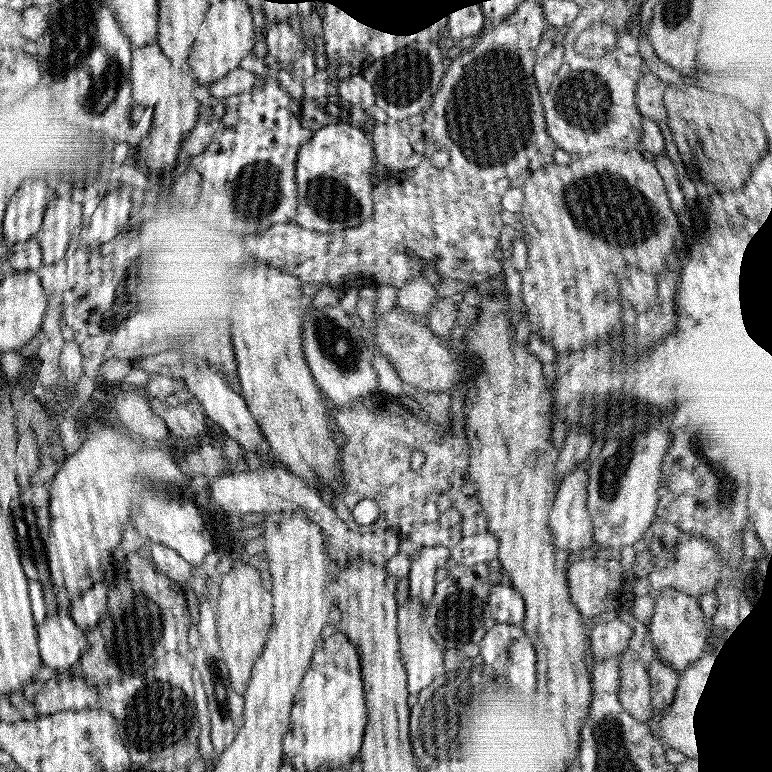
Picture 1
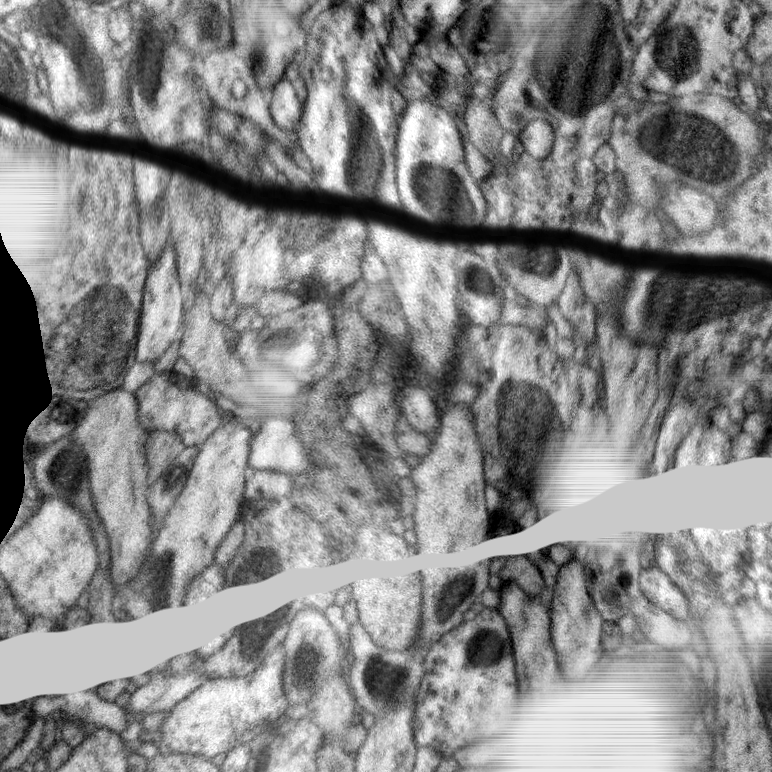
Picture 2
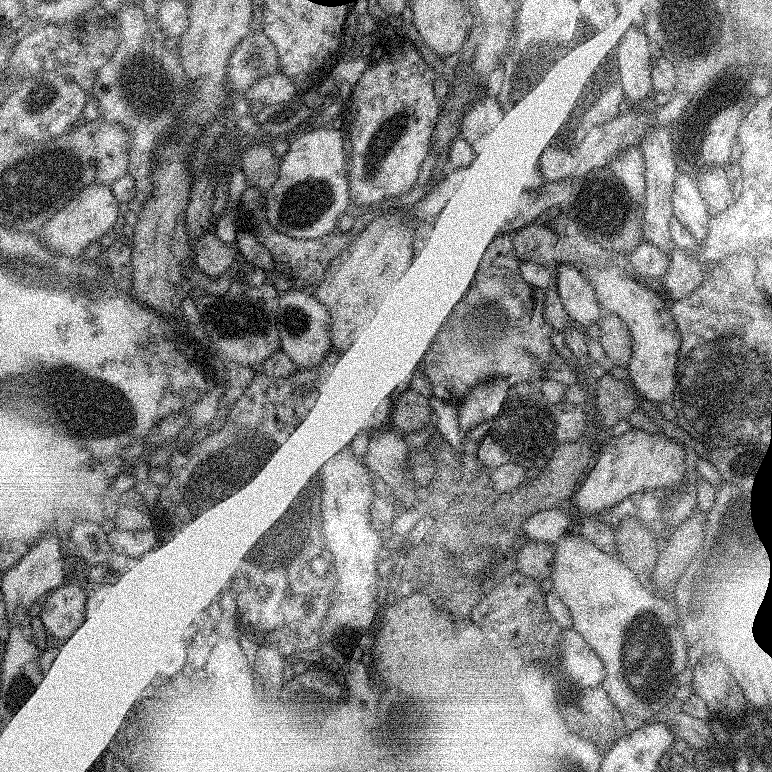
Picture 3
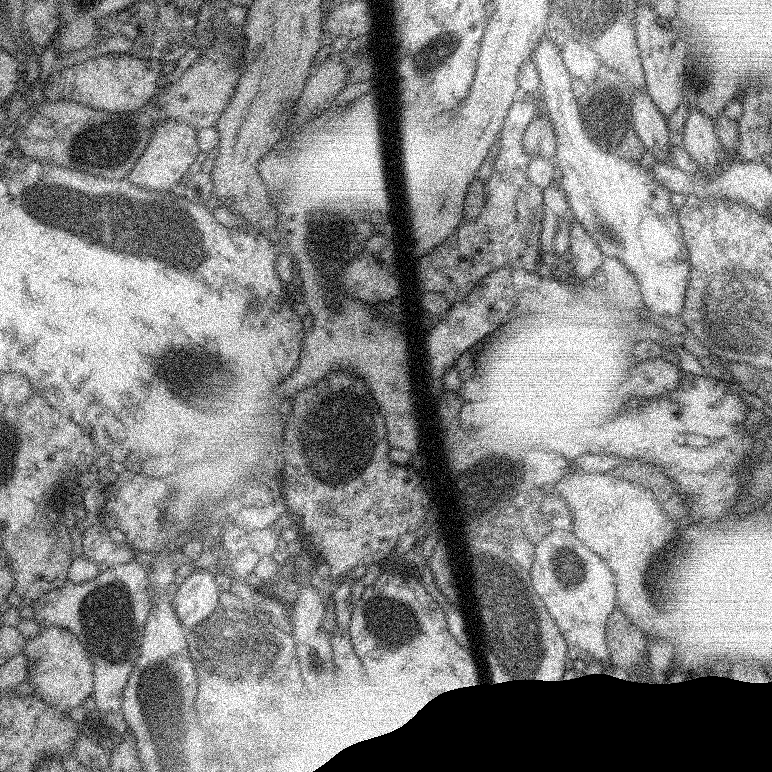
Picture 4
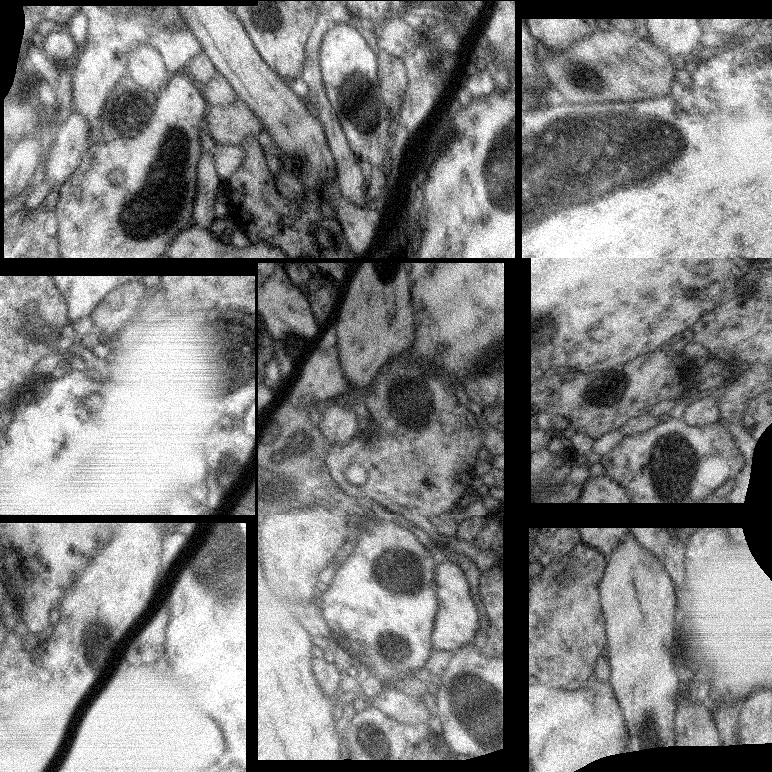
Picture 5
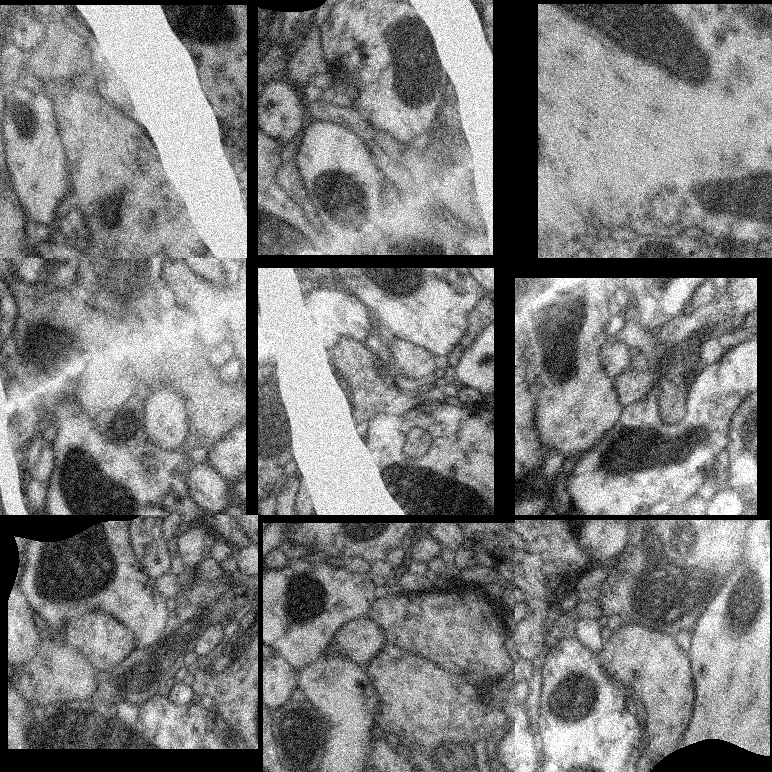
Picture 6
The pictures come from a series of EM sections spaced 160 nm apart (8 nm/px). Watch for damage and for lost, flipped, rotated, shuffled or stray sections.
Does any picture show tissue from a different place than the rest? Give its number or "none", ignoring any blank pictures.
none

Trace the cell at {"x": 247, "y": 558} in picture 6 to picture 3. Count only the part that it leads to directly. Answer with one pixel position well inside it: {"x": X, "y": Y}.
{"x": 277, "y": 88}

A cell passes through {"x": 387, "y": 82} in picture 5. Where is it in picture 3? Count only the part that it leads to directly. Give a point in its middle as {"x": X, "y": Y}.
{"x": 263, "y": 170}

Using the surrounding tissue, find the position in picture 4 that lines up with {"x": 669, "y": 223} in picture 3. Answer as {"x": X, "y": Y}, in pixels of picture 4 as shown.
{"x": 669, "y": 141}

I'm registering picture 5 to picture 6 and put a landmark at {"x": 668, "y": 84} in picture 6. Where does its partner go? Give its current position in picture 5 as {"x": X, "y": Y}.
{"x": 536, "y": 241}

